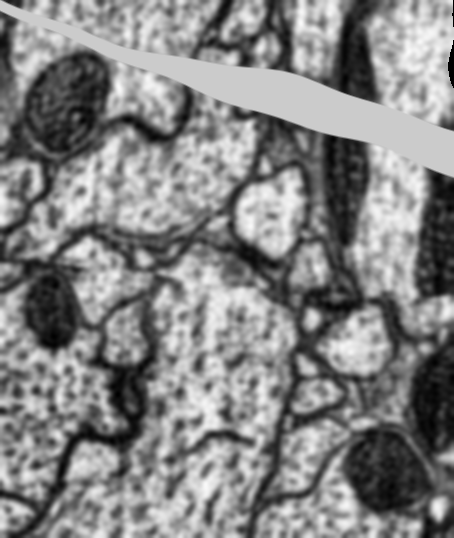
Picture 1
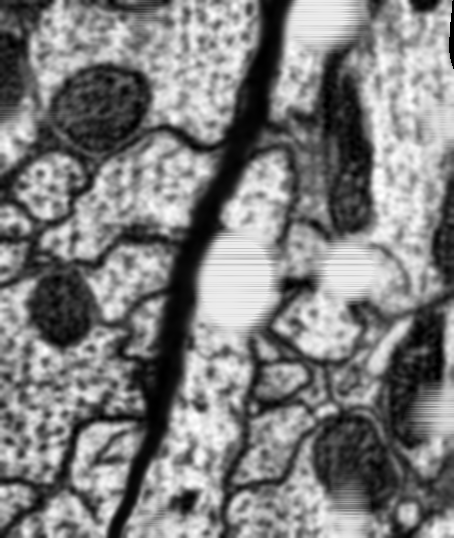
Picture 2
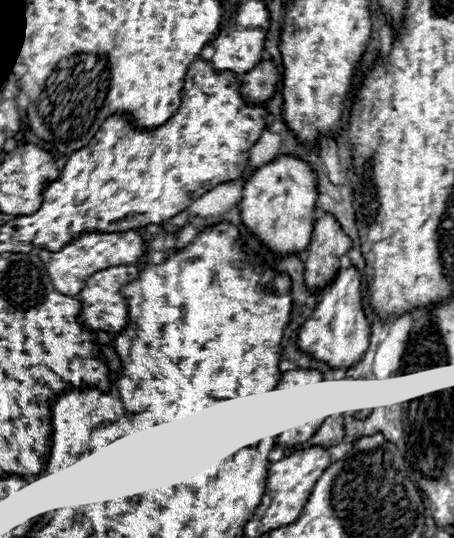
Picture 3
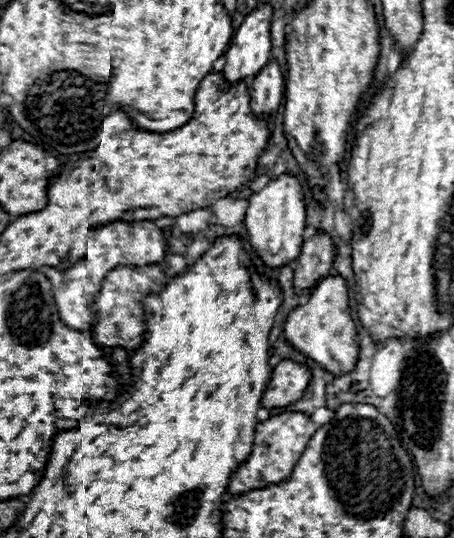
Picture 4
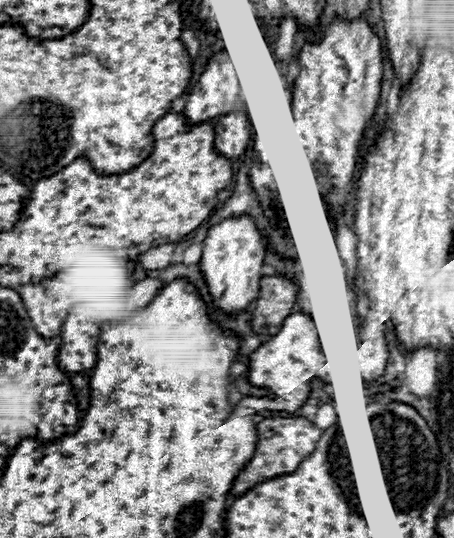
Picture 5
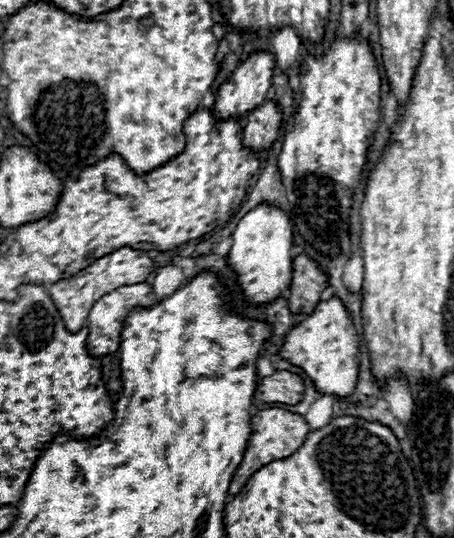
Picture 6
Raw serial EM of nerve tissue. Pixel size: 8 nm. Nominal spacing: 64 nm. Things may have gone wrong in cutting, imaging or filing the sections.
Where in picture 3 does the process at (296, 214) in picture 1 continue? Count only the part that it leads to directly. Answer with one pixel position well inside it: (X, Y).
(279, 208)

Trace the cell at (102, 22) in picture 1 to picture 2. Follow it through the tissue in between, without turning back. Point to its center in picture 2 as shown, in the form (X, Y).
(108, 71)

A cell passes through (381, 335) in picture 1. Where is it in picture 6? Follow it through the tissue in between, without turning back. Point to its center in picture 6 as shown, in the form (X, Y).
(326, 346)

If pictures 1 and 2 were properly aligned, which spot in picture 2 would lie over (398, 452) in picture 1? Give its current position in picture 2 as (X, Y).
(368, 443)

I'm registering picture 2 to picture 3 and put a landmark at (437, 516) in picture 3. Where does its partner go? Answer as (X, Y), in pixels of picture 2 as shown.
(415, 482)

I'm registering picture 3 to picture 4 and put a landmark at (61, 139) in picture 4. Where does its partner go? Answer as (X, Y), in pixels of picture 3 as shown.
(63, 140)

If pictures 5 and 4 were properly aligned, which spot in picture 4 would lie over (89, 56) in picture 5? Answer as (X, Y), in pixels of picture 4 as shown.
(128, 17)

